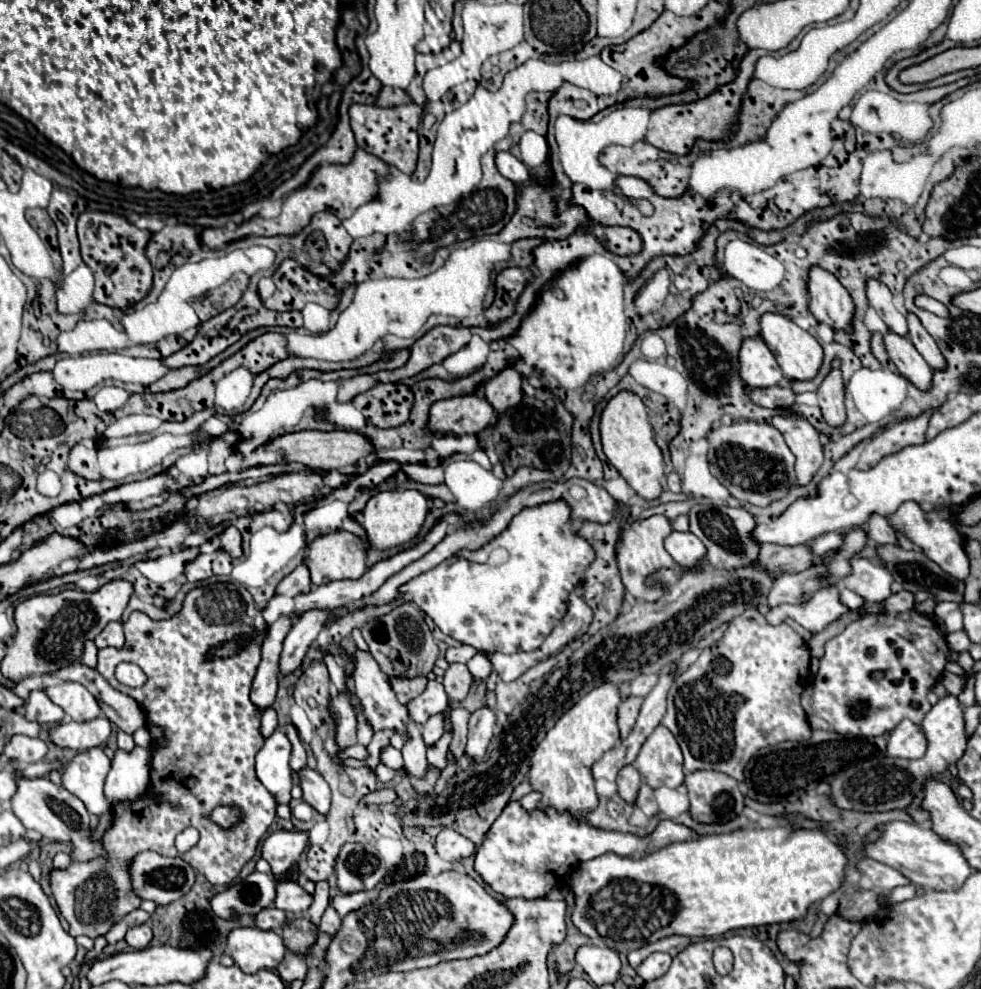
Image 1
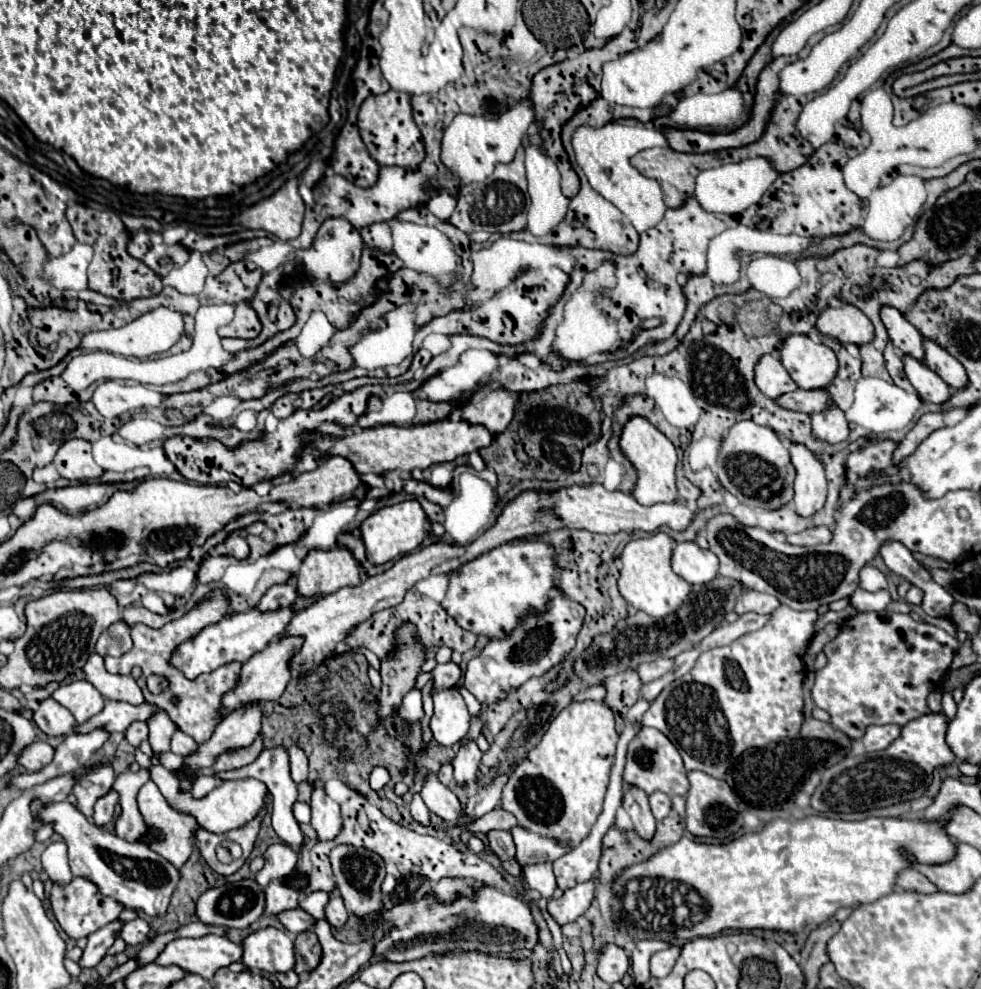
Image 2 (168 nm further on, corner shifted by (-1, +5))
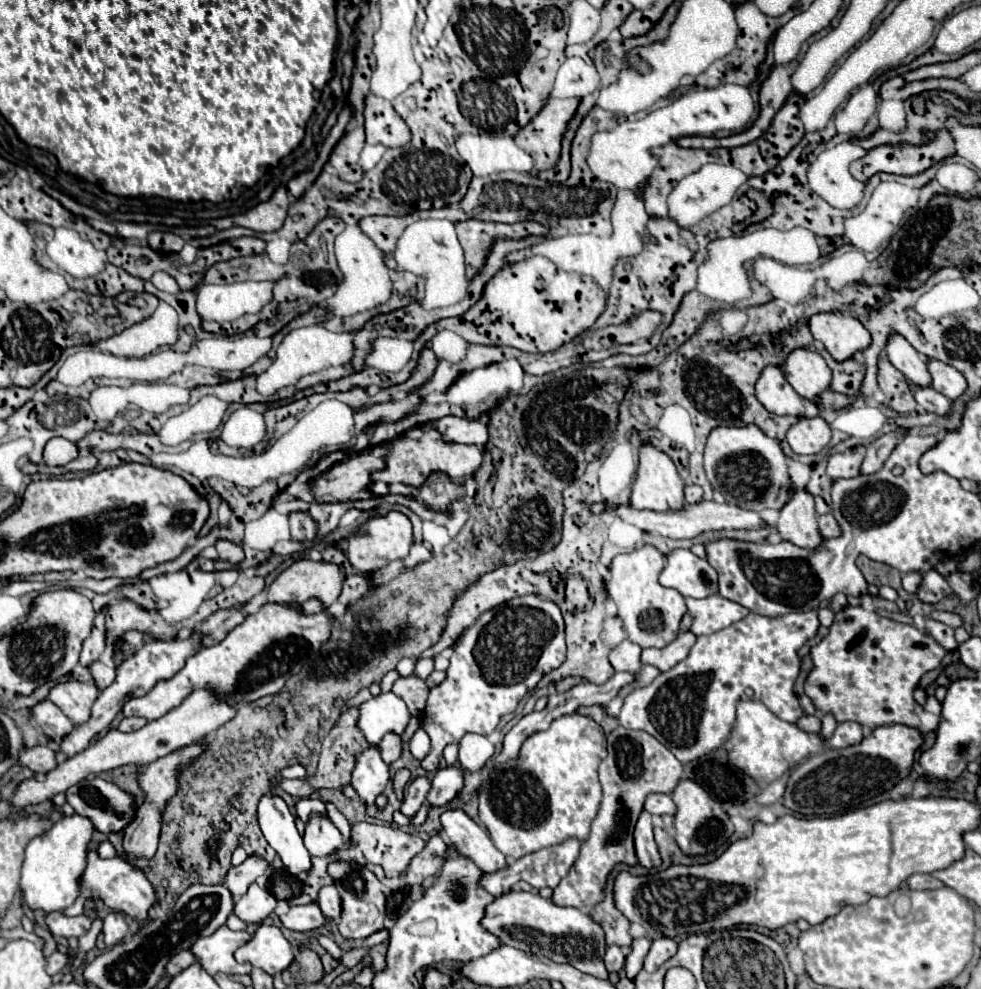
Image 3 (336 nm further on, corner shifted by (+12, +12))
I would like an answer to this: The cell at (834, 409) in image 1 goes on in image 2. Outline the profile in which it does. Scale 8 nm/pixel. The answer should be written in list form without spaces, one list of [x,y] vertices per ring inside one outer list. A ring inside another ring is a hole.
[[[834,403],[824,415],[812,415],[812,437],[824,443],[840,443],[848,439],[848,423],[844,419],[844,411]]]

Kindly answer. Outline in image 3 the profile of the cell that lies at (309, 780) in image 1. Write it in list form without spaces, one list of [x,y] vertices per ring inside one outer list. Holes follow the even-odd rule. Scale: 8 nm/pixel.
[[[311,814],[305,824],[305,848],[311,856],[329,856],[343,846],[343,836],[327,814]]]

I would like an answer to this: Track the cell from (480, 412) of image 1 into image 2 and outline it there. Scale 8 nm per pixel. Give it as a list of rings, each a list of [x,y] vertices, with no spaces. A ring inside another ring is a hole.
[[[436,421],[436,423],[424,423],[424,425],[412,425],[412,427],[374,427],[364,429],[358,435],[348,435],[336,441],[336,447],[328,453],[330,455],[344,455],[346,459],[352,459],[356,463],[356,471],[360,473],[376,473],[384,475],[386,471],[404,471],[412,473],[414,469],[428,469],[436,463],[448,463],[462,455],[480,451],[482,447],[488,447],[492,441],[492,435],[484,431],[484,427],[468,427],[464,421]]]

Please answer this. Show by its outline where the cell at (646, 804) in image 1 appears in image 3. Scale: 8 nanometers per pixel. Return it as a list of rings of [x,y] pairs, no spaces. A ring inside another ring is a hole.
[[[651,794],[645,800],[645,810],[649,814],[675,814],[675,804],[667,794]]]

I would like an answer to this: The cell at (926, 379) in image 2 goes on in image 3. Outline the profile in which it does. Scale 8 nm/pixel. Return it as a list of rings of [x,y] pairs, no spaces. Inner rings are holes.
[[[909,384],[913,398],[917,400],[919,408],[927,410],[927,412],[935,412],[935,414],[947,414],[951,408],[951,400],[947,400],[947,396],[943,396],[941,392],[935,392],[935,388],[927,386],[927,388],[915,388],[915,384]]]

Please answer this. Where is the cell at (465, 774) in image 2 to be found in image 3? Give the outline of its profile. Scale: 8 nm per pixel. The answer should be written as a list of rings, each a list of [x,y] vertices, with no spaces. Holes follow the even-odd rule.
[[[455,762],[453,766],[445,766],[443,770],[437,770],[433,774],[427,800],[431,806],[445,806],[461,792],[461,788],[463,788],[463,768],[459,762]]]

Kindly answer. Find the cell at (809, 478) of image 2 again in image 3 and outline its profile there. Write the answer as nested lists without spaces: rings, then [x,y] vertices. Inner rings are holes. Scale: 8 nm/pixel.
[[[805,488],[791,490],[789,502],[779,510],[777,530],[783,540],[789,540],[801,548],[815,548],[823,542],[817,532],[817,512],[813,494]]]

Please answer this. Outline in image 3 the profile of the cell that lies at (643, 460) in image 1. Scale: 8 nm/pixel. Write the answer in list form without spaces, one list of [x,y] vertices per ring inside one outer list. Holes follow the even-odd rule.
[[[651,442],[641,444],[639,448],[639,470],[633,484],[631,494],[631,506],[633,508],[649,508],[649,510],[669,510],[669,508],[681,508],[685,504],[683,500],[683,480],[675,470],[673,460],[659,448],[655,448]]]

